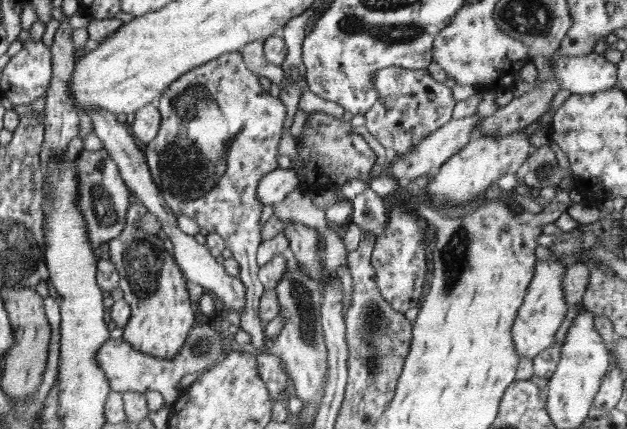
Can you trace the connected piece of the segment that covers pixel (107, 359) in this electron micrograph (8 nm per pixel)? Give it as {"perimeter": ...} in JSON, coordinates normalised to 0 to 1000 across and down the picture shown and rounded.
{"perimeter":[[[321,748],[306,760],[298,781],[298,795],[285,828],[276,837],[254,837],[244,828],[222,823],[206,800],[195,788],[174,790],[152,830],[155,851],[161,865],[171,874],[175,907],[183,914],[219,914],[231,921],[236,911],[252,911],[260,928],[266,949],[271,949],[284,930],[287,914],[282,911],[289,883],[301,872],[322,867],[327,858],[335,858],[360,828],[360,800],[357,786],[341,758]]]}

